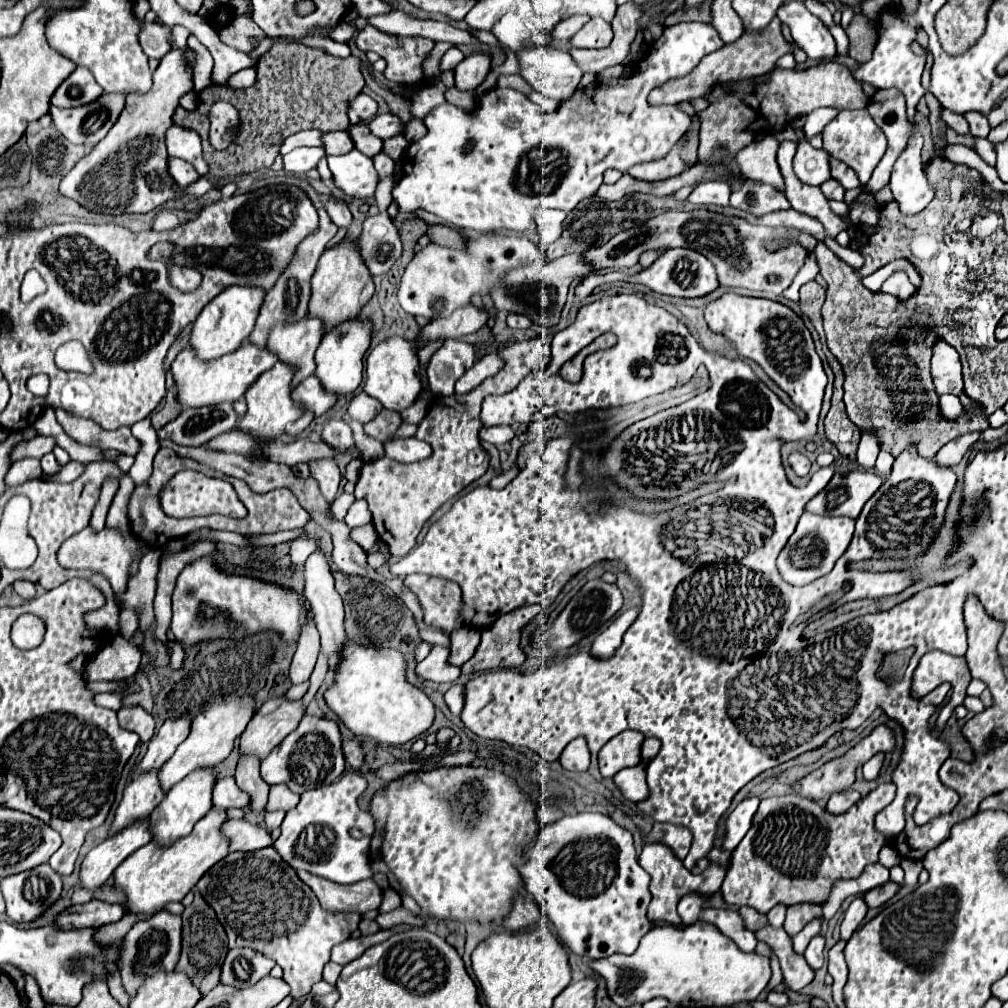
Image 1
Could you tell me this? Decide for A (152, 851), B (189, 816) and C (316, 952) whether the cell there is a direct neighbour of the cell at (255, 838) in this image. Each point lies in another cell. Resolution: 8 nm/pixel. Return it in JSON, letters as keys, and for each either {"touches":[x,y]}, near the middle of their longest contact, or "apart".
{"A":{"touches":[225,835]},"B":"apart","C":{"touches":[250,850]}}

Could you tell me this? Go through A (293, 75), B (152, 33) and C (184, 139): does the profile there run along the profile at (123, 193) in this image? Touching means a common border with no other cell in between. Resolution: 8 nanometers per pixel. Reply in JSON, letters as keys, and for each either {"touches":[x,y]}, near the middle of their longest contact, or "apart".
{"A":{"touches":[173,114]},"B":{"touches":[165,53]},"C":{"touches":[165,141]}}

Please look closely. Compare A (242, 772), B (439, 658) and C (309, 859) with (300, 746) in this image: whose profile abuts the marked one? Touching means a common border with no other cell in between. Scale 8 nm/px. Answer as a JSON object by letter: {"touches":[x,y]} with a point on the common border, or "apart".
{"A":{"touches":[261,775]},"B":"apart","C":{"touches":[325,784]}}

